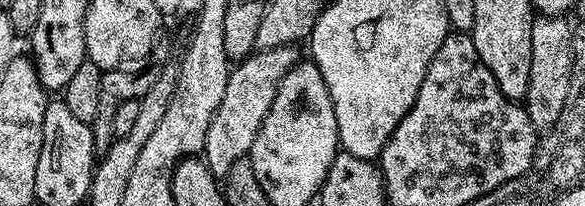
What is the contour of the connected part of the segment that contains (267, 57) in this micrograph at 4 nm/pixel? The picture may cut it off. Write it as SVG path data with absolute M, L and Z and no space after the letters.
M282 46L259 50L238 63L239 66L230 71L225 84L225 96L221 104L217 104L217 112L211 117L209 132L205 136L201 154L207 167L216 179L226 179L229 168L237 164L237 160L248 157L253 148L253 140L257 140L257 132L273 104L273 96L277 96L277 88L288 70L300 61L295 46Z

